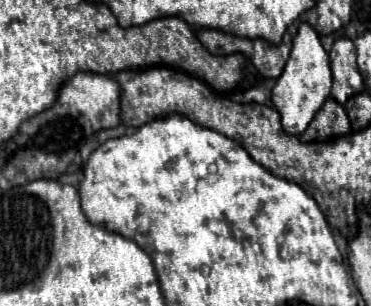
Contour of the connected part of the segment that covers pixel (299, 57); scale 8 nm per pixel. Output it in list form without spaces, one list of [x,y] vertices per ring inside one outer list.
[[[301,23],[293,39],[287,65],[271,91],[271,101],[281,115],[283,129],[291,135],[301,135],[307,129],[309,121],[313,121],[317,109],[321,109],[321,105],[325,103],[325,97],[331,95],[331,85],[333,85],[333,77],[329,67],[329,55],[323,49],[315,29],[309,23]]]

